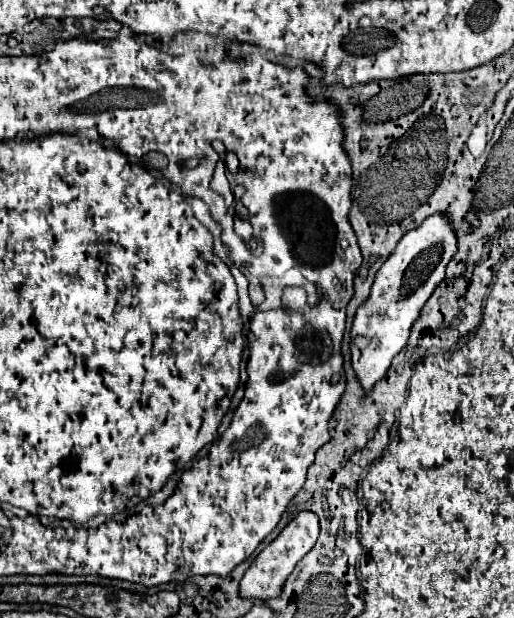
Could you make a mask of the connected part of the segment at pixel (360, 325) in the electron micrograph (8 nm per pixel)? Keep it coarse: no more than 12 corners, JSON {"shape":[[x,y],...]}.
{"shape":[[447,213],[405,233],[357,309],[351,359],[373,387],[457,253]]}

